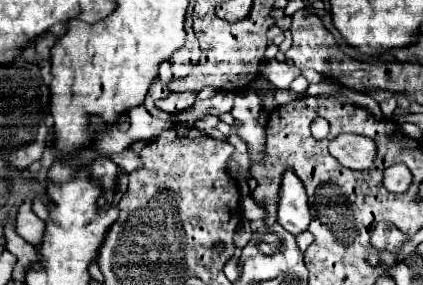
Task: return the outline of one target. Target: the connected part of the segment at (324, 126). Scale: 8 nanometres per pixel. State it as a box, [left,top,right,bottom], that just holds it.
[310,117,330,140]

